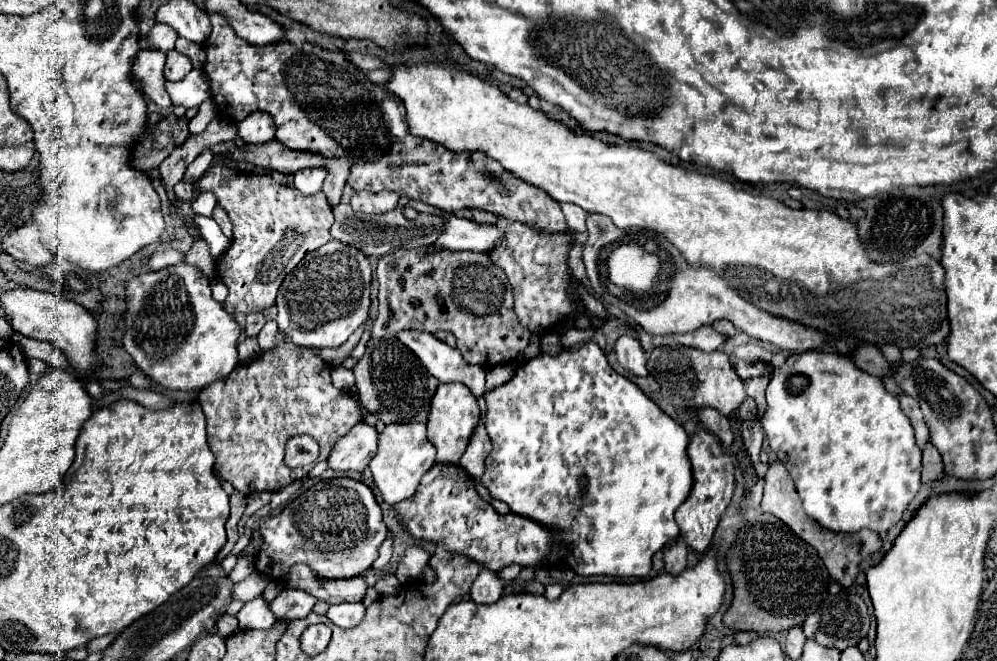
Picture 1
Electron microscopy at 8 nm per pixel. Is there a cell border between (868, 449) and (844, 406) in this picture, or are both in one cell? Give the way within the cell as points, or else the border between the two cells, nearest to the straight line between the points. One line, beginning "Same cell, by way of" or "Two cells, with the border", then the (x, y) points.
Same cell, by way of (855, 436), (846, 417)

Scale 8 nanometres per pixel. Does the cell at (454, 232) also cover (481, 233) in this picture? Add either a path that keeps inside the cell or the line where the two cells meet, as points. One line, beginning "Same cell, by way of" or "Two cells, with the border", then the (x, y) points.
Same cell, by way of (467, 229)

